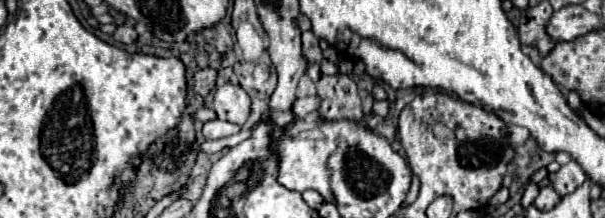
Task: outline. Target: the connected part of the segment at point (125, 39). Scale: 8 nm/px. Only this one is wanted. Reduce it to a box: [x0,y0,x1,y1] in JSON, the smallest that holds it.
[113,26,137,44]

